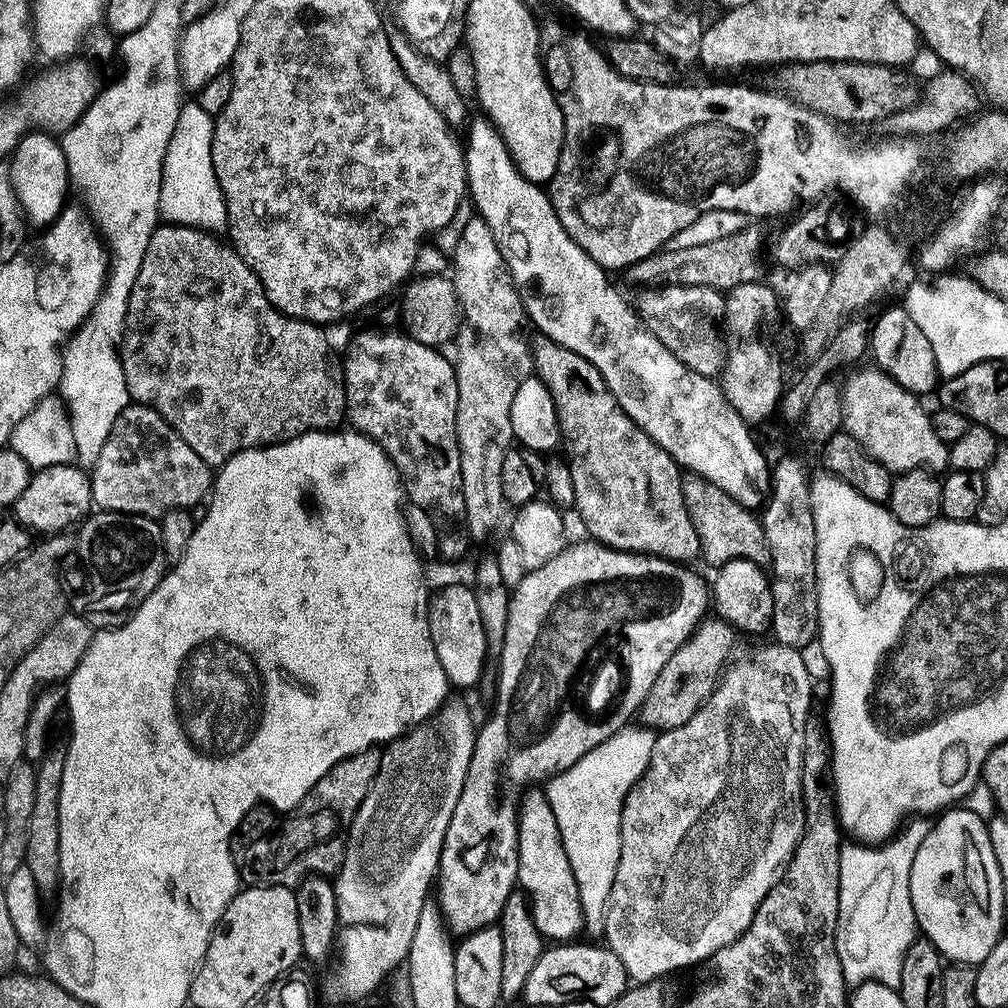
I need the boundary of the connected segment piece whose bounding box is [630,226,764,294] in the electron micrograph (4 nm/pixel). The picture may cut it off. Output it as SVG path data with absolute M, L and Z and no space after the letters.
M749 226L733 238L722 238L705 246L691 247L687 250L665 250L656 253L630 270L630 276L640 288L672 287L704 288L721 291L725 294L738 286L757 283L763 276L758 254L762 250L764 236L760 229Z

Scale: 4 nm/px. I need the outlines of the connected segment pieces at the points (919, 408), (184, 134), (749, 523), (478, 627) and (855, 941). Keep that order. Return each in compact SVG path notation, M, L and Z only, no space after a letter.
M879 367L853 371L848 385L843 385L844 427L882 466L894 474L913 472L919 468L937 474L949 471L949 445L934 434L929 409L924 409L921 397L907 392Z
M199 102L185 103L164 167L160 214L167 223L181 224L184 228L201 228L213 234L227 233L228 211L212 157L215 129L214 117Z
M691 474L684 476L684 497L690 522L694 522L694 530L698 530L703 559L708 559L713 564L713 569L718 570L723 564L735 560L749 560L759 568L771 569L772 555L766 542L764 525L753 509L743 508L741 504L734 502L734 498L730 498L730 494L726 494L706 478Z
M452 586L442 596L433 597L431 636L434 638L439 662L446 670L448 681L453 687L472 688L483 681L486 658L489 659L490 653L476 591L473 587Z
M899 840L895 841L896 848L887 849L888 856L876 856L873 860L864 852L845 851L836 949L850 986L878 983L898 990L906 954L918 939L919 924L910 894L914 844Z

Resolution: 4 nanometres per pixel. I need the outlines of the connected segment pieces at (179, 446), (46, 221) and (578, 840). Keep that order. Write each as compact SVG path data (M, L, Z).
M137 404L129 405L119 415L101 457L92 465L90 475L93 503L97 509L159 520L168 512L196 509L203 499L205 501L211 495L216 477L214 470L187 445L176 428L170 426L155 408Z
M32 132L25 136L10 160L12 185L29 225L37 224L40 230L47 229L60 219L66 210L70 177L64 145L55 135Z
M628 726L606 743L590 751L568 771L552 778L546 788L546 795L558 820L567 858L574 870L574 886L578 888L578 902L583 906L584 922L589 929L603 929L604 917L608 914L610 893L617 878L618 862L621 861L621 814L624 800L639 784L653 756L657 735L642 726Z

